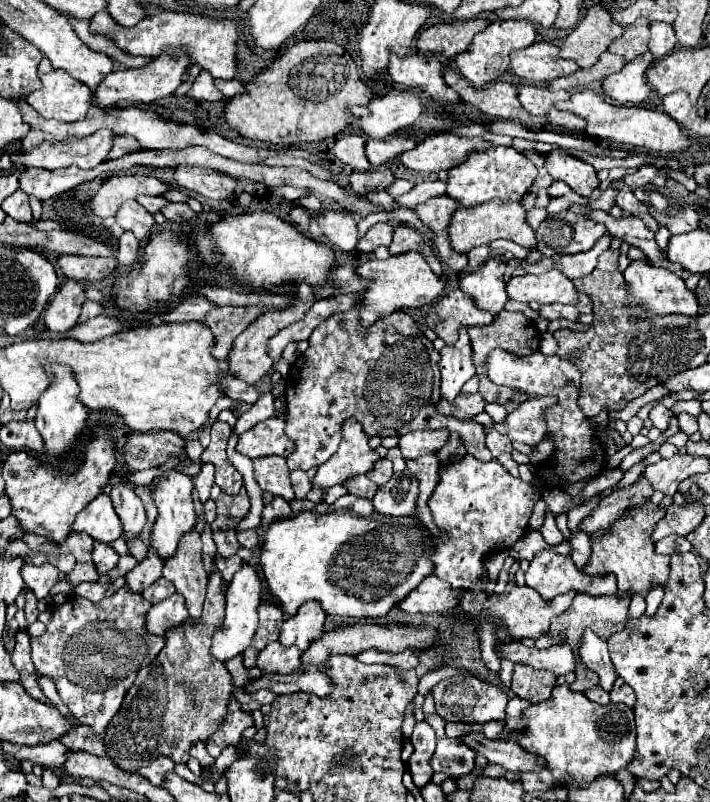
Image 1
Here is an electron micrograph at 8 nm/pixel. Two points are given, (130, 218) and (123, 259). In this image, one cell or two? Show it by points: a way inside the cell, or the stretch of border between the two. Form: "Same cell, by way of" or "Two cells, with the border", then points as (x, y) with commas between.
Two cells, with the border (125, 230), (134, 233), (134, 235), (138, 238), (138, 241), (142, 245)

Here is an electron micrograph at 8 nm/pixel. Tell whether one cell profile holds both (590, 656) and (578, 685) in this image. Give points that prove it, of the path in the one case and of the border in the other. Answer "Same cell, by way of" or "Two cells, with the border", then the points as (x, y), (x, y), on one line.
Two cells, with the border (578, 659), (588, 669), (590, 669), (590, 671), (593, 671), (594, 673), (598, 674), (599, 684)

